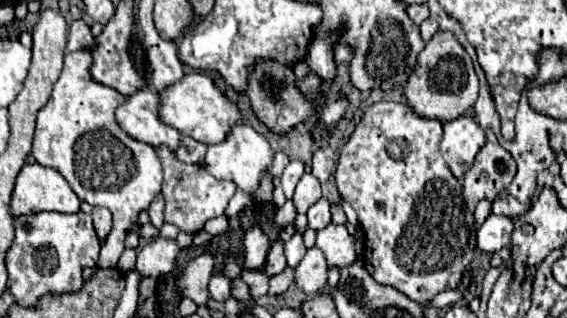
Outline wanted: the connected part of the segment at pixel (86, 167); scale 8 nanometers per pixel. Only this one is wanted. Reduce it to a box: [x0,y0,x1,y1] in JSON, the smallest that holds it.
[32,51,162,267]

